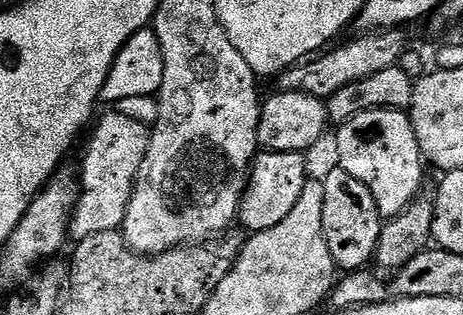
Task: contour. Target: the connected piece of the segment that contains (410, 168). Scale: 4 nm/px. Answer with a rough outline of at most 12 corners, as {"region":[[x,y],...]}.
{"region":[[405,110],[337,127],[337,165],[383,219],[423,193],[422,149]]}

